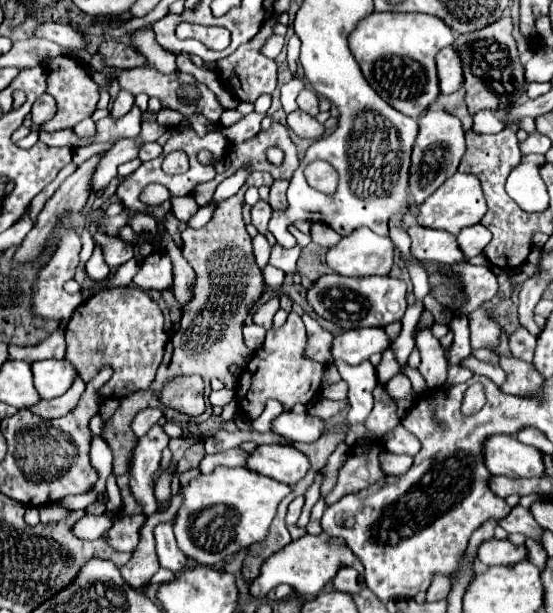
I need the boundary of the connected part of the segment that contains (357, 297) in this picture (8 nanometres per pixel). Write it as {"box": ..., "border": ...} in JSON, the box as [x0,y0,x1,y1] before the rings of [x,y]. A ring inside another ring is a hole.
{"box":[306,273,406,329],"border":[[[338,273],[322,275],[306,293],[308,305],[314,313],[326,321],[338,323],[340,329],[360,327],[384,327],[392,321],[400,321],[406,311],[406,283],[386,275],[372,277],[342,277]]]}

